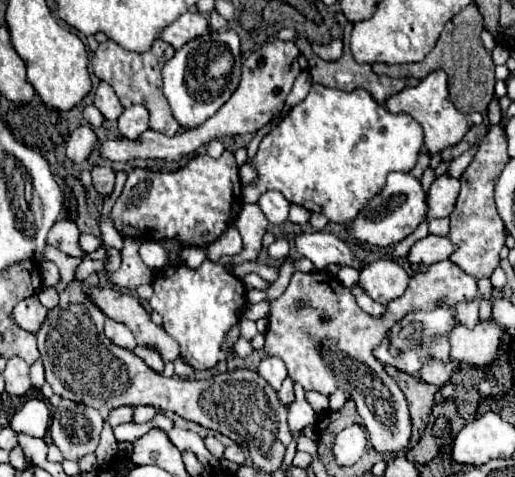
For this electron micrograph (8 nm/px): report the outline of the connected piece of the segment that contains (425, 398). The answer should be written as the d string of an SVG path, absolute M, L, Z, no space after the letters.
M395 371L397 375L397 385L401 387L401 391L405 393L407 401L409 401L409 411L411 411L411 421L413 421L413 441L411 445L417 443L417 439L421 437L423 429L427 427L427 419L433 407L433 397L437 393L435 385L427 385L407 373Z

